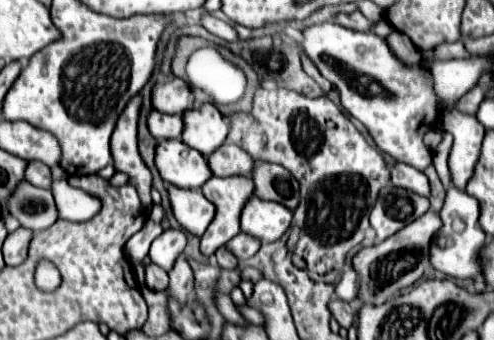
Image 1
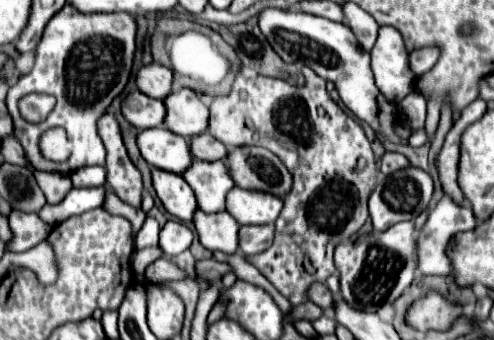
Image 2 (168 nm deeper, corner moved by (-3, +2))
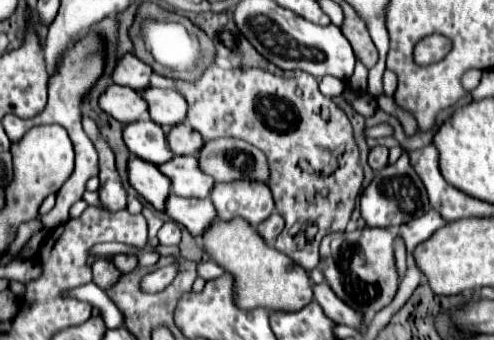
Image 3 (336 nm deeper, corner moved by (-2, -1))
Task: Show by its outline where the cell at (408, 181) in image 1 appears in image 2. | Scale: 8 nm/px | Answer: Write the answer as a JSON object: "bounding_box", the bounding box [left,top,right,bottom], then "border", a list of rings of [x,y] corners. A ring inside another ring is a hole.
{"bounding_box":[380,152,410,174],"border":[[[386,152],[382,156],[382,160],[380,160],[380,170],[382,170],[382,174],[392,174],[392,172],[396,172],[400,168],[406,168],[408,164],[410,162],[408,162],[406,156],[402,156],[398,152]]]}

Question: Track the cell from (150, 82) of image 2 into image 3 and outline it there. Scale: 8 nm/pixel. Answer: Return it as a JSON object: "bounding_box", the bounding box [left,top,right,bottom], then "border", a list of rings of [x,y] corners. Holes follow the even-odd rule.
{"bounding_box":[113,55,153,91],"border":[[[125,55],[115,67],[113,81],[117,85],[127,85],[135,91],[145,91],[147,87],[151,87],[149,83],[151,75],[153,75],[153,69],[149,65],[139,61],[135,55]]]}

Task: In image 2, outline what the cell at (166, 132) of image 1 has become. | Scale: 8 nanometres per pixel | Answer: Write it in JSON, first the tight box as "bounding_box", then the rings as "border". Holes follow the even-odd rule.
{"bounding_box":[122,90,166,130],"border":[[[140,90],[130,92],[122,102],[124,118],[140,130],[164,126],[164,112],[166,112],[166,108],[164,108],[162,100],[154,100],[150,96],[142,94]]]}

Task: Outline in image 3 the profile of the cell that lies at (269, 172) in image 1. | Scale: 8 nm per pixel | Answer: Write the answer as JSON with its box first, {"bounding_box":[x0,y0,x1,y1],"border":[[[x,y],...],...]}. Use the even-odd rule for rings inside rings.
{"bounding_box":[199,139,269,183],"border":[[[213,139],[205,141],[199,153],[199,167],[219,183],[231,181],[269,181],[267,157],[257,147],[241,139]]]}

